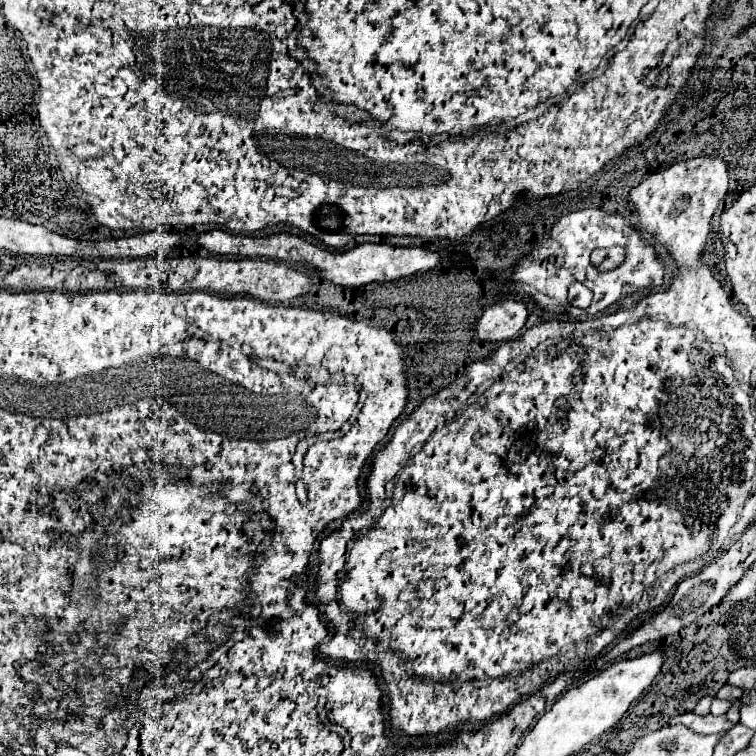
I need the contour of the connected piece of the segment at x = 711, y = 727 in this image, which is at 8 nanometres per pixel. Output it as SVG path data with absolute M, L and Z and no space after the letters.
M692 712L671 718L669 724L684 724L684 726L688 726L688 728L692 728L692 730L696 730L696 733L702 735L718 734L718 732L724 732L724 730L732 728L732 724L726 720L725 715L714 716L708 714L706 716L698 716Z

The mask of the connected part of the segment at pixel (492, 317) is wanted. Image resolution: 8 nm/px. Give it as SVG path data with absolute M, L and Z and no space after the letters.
M502 300L482 314L476 326L478 338L488 342L512 340L524 328L528 316L528 306L522 300Z

